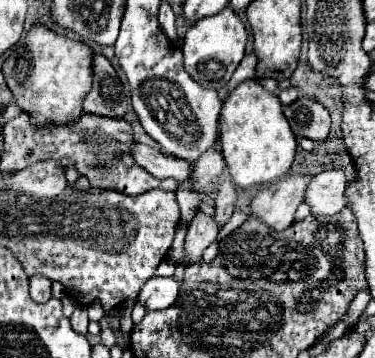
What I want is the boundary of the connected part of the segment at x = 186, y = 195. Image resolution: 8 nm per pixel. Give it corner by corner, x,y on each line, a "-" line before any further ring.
178,187
176,189
176,199
178,199
180,209
186,209
184,221
190,219
192,213
194,213
194,209
198,209
200,203
202,203
202,195
196,193
196,191
192,191
192,189
186,189
186,187

